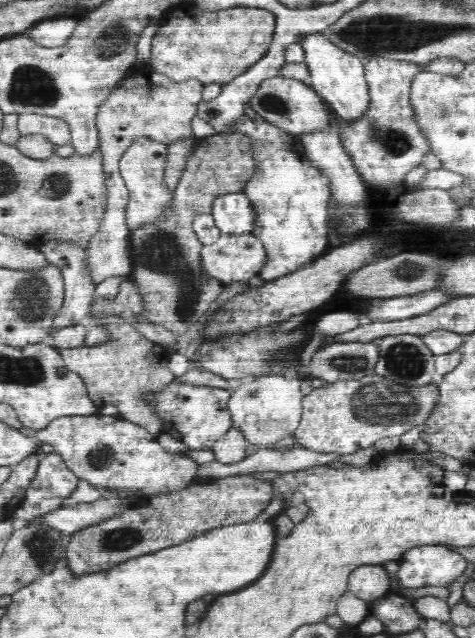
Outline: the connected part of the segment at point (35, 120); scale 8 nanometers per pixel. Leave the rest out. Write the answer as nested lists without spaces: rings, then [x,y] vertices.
[[[21,114],[18,116],[18,131],[20,136],[43,135],[59,146],[69,144],[72,139],[69,125],[53,116]]]

